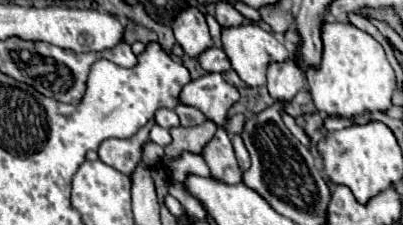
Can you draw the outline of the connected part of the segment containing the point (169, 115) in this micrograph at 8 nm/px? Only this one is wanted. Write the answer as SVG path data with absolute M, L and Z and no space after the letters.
M158 110L156 112L156 124L162 128L172 128L172 126L180 126L180 118L176 116L176 112L172 110Z

